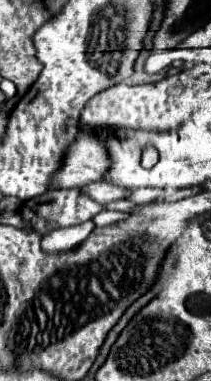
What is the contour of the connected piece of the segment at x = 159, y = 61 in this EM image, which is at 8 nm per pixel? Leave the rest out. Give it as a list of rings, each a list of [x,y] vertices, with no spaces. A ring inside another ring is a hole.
[[[175,49],[175,51],[161,51],[161,53],[155,53],[155,55],[151,55],[147,61],[145,61],[145,73],[159,73],[161,69],[165,69],[167,65],[171,65],[175,59],[179,59],[181,57],[181,53],[185,53],[185,51],[181,51],[181,49]]]

